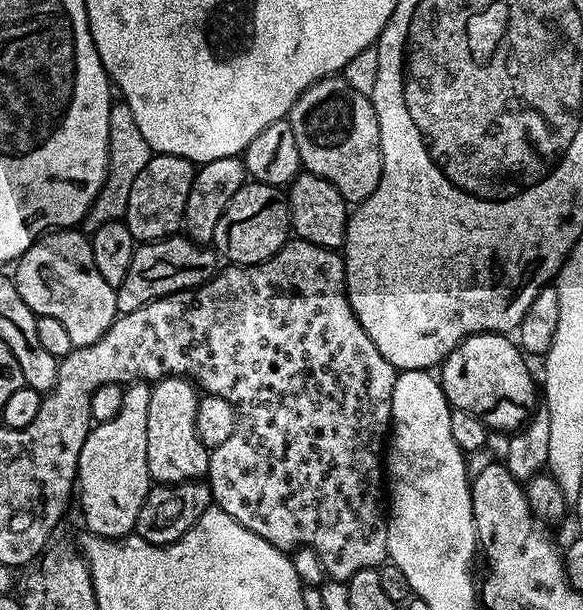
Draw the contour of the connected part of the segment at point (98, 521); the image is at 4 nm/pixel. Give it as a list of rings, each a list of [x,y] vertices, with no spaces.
[[[130,383],[122,390],[122,402],[120,411],[112,419],[99,421],[91,428],[90,433],[84,439],[84,447],[80,447],[80,459],[78,460],[78,476],[76,478],[76,501],[82,504],[82,517],[86,520],[85,528],[93,533],[95,537],[109,537],[111,539],[121,539],[131,536],[138,528],[138,516],[140,507],[144,507],[144,499],[150,494],[152,482],[148,471],[148,405],[151,386],[146,383]]]

